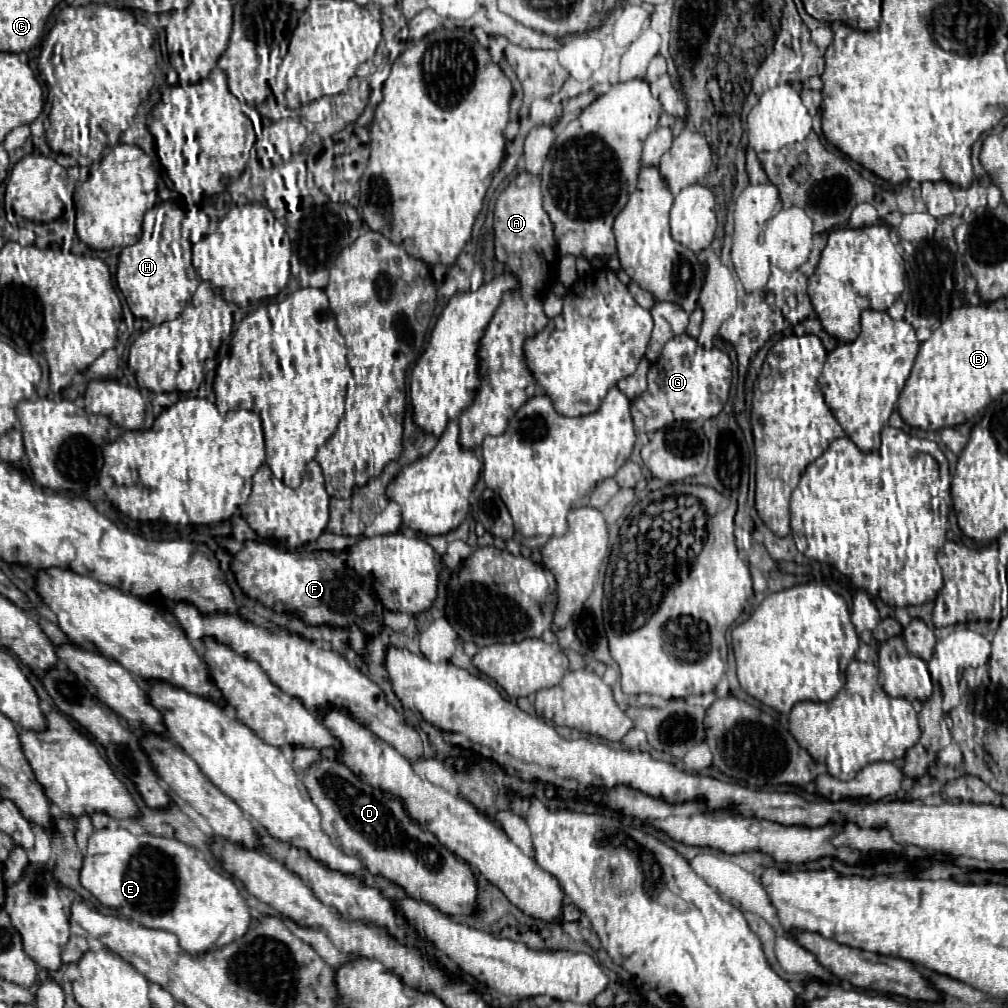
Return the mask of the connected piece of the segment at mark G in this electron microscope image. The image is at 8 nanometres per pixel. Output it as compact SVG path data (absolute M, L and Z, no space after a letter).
M688 334L670 340L660 358L648 370L648 390L631 402L635 429L650 434L666 424L672 424L674 420L708 420L718 416L730 394L730 364L732 362L724 350L706 350Z

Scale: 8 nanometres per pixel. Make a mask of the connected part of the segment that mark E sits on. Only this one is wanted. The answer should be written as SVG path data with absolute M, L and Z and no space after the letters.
M124 828L96 830L88 840L88 852L84 856L80 882L100 900L100 904L114 908L118 914L124 914L126 918L136 920L146 928L160 928L176 934L180 948L188 954L202 954L214 948L222 948L232 940L242 938L252 924L248 904L236 884L212 870L210 864L200 858L192 846L172 838L152 834L136 836Z

